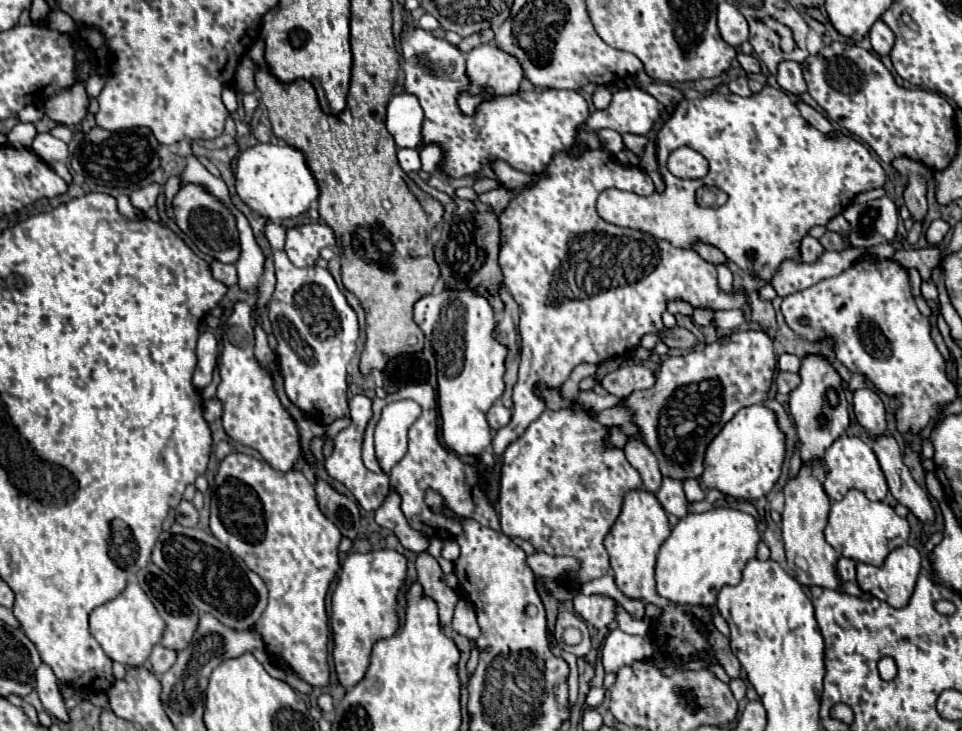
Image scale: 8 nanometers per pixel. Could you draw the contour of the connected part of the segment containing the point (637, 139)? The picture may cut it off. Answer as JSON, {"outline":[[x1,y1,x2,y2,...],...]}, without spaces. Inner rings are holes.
{"outline":[[623,134,623,142,625,146,635,152,635,154,641,154,641,150,645,148,647,144,647,136,639,136,639,134]]}

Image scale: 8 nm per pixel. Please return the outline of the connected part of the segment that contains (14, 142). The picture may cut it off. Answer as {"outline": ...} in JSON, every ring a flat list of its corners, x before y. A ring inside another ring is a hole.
{"outline":[[19,122,9,134,7,134,7,142,11,144,11,146,15,146,15,148,29,148,31,146,31,142,33,142,33,138,35,138,35,134,37,134,37,128,35,128,35,124,31,124,31,122]]}

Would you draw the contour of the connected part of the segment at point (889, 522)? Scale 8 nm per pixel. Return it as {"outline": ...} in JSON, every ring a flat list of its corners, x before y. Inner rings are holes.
{"outline":[[849,490,843,500,831,504,829,524,825,528,825,540,835,548,837,554,845,554,855,562,881,566,885,556,905,544,909,538,909,522,895,514,894,508,885,502,871,502,859,490],[845,546,845,552,843,552]]}

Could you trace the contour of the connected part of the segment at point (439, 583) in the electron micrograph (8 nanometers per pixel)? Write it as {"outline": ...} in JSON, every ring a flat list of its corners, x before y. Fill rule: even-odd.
{"outline":[[419,552,415,564,417,564,419,582,423,584,425,594,431,596,439,604,441,626,449,626,451,616,453,616,453,608,455,608,455,604,459,600,457,594,447,586,447,582,443,580,445,574,443,574,439,562,429,552]]}

